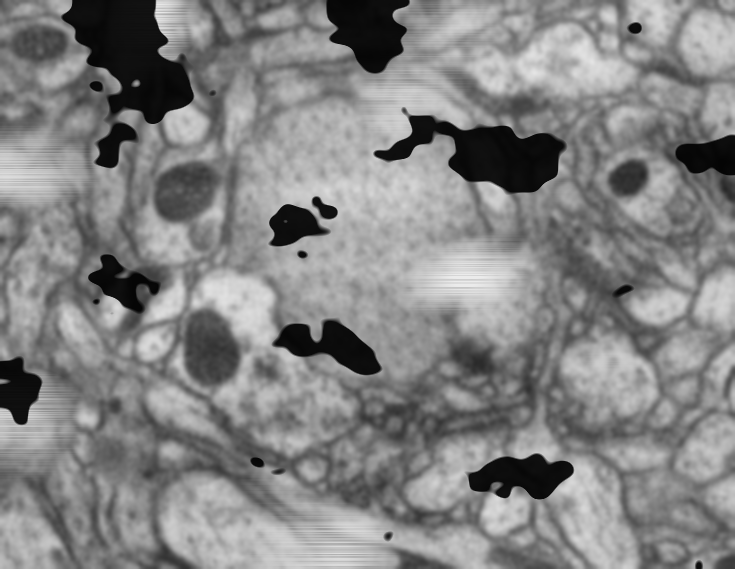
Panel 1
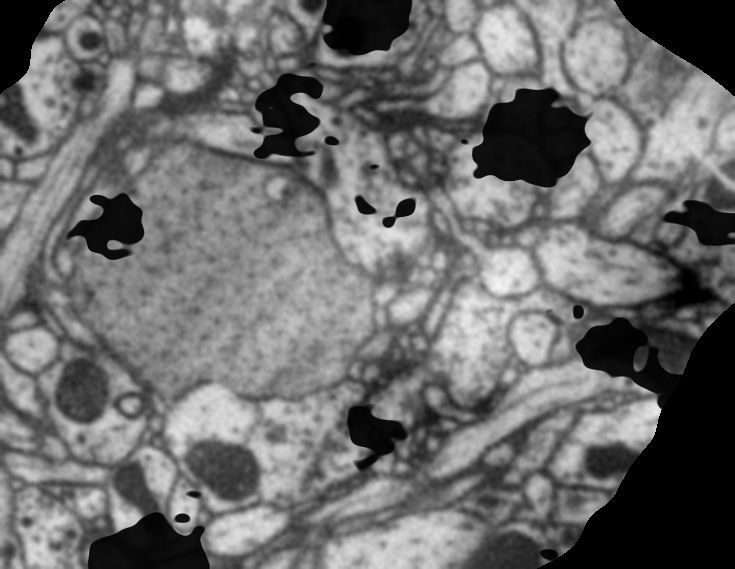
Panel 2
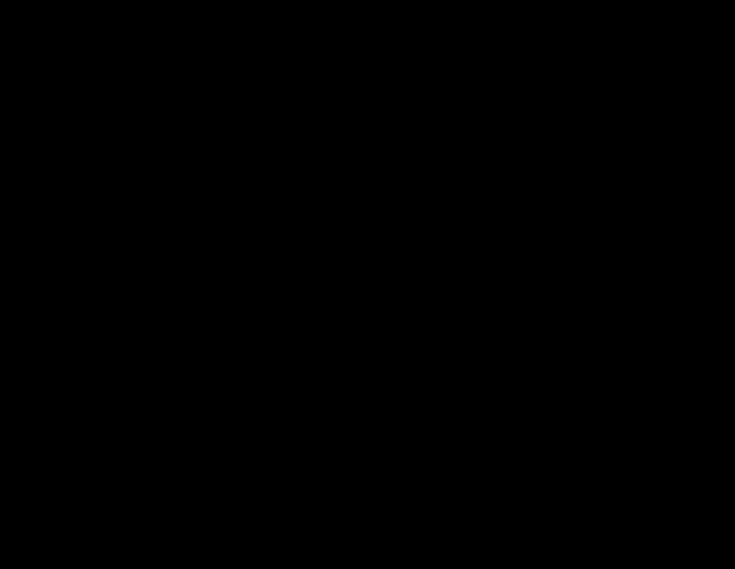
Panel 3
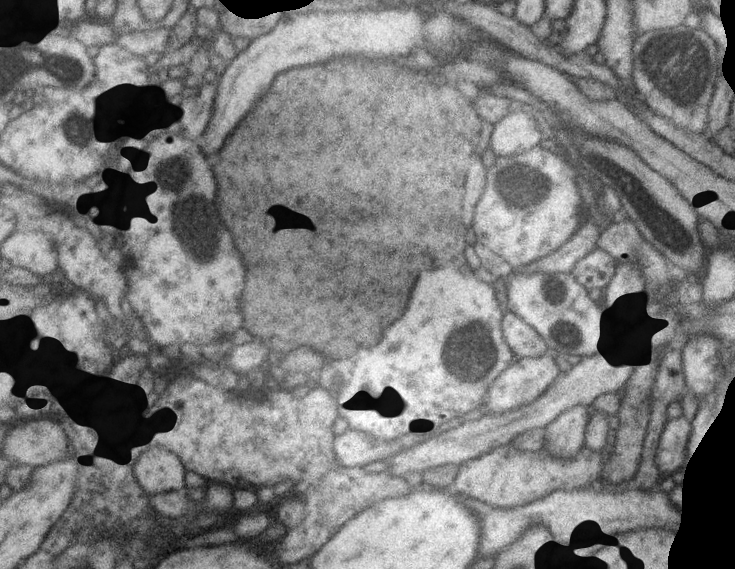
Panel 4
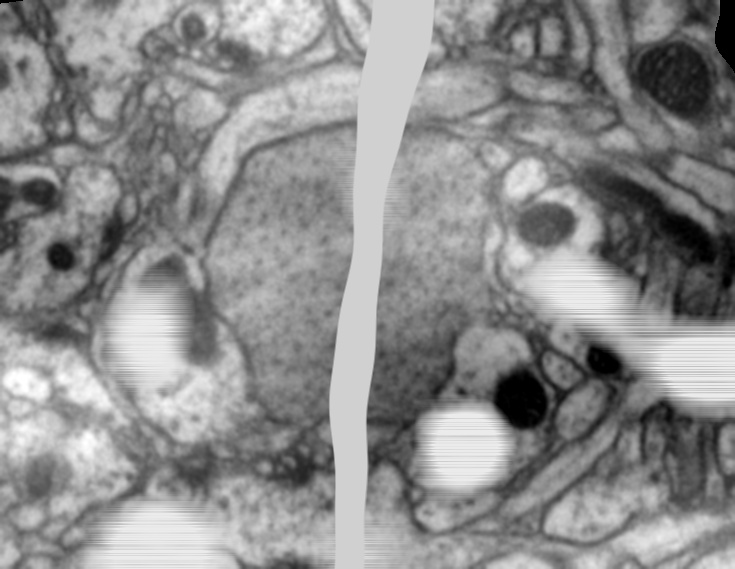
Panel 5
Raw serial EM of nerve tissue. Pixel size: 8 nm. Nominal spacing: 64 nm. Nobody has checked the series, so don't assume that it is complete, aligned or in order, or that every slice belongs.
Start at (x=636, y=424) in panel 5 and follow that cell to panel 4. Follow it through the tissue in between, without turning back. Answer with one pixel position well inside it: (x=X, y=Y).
(x=567, y=435)

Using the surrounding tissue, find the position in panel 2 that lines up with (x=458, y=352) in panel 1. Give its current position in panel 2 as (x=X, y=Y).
(x=379, y=275)

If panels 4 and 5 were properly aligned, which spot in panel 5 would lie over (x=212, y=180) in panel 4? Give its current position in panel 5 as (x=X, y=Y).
(x=200, y=275)

